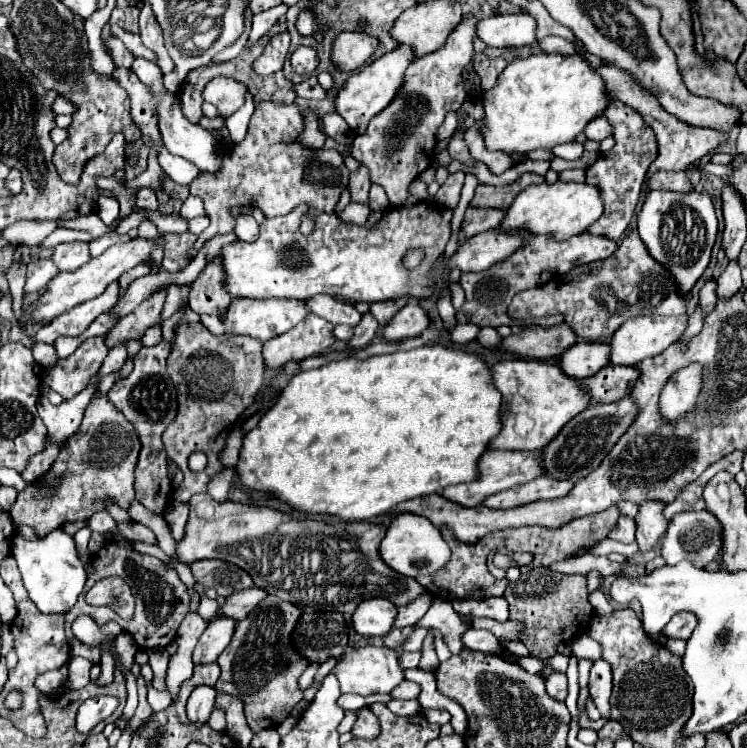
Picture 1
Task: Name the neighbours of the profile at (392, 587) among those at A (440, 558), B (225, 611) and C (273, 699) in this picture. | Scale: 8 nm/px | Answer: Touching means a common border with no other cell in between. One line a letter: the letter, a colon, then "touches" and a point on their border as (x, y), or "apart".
A: touches (388, 565)
B: touches (261, 589)
C: touches (287, 601)

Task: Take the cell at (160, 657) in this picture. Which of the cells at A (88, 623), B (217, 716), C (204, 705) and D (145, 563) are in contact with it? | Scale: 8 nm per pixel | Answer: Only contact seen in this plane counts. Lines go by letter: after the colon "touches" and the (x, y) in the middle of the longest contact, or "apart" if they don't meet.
A: apart
B: apart
C: apart
D: touches (155, 647)

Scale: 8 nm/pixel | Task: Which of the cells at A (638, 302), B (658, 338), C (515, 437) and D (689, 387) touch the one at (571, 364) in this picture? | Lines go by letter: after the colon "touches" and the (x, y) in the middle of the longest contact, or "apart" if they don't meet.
A: touches (592, 341)
B: touches (609, 352)
C: touches (565, 373)
D: apart

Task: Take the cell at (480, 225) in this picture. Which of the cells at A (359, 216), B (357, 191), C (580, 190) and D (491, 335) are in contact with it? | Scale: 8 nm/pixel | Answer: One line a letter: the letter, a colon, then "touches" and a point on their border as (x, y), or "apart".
A: apart
B: apart
C: touches (502, 219)
D: apart

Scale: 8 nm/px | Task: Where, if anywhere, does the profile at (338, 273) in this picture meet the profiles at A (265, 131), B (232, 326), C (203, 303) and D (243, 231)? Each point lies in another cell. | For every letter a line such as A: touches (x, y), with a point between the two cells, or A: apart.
A: touches (290, 211)
B: touches (268, 298)
C: touches (223, 278)
D: touches (253, 240)

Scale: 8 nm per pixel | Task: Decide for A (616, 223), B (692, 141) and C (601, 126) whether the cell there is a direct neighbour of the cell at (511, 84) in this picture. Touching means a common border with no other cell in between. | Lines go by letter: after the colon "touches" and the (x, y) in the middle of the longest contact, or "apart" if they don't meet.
A: touches (605, 107)
B: touches (603, 84)
C: touches (590, 119)

